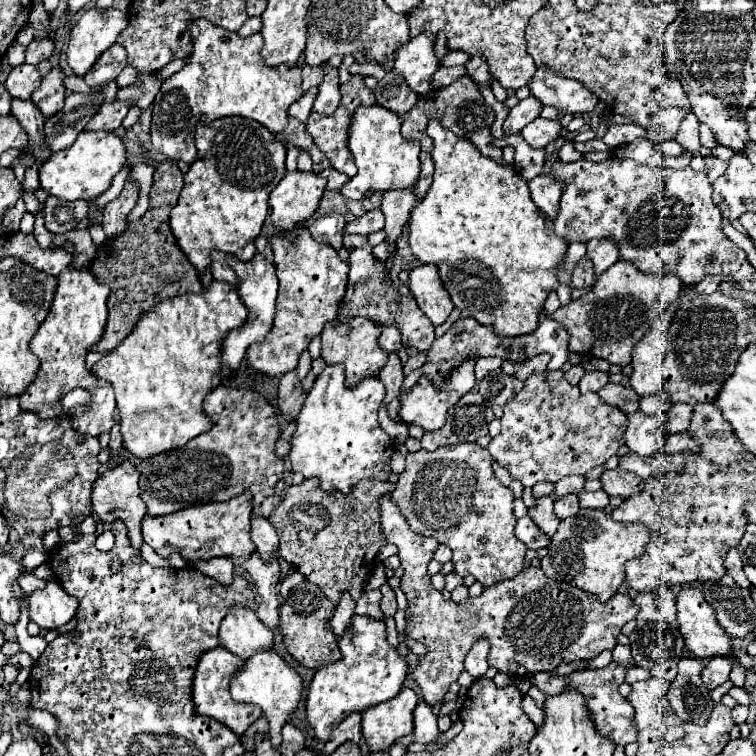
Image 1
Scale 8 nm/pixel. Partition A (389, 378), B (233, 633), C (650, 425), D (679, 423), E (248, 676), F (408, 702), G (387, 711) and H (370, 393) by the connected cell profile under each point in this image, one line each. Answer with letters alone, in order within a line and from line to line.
A
B
C
D
E
F G
H

